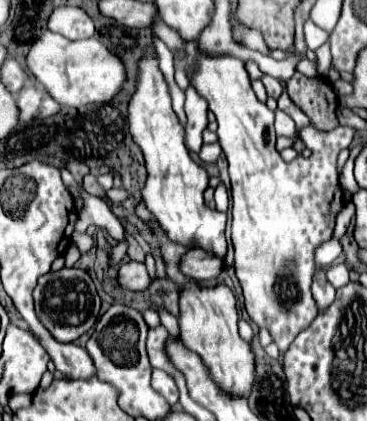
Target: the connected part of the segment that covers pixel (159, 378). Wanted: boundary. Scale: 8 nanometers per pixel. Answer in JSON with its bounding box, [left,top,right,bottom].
[151,369,179,405]

